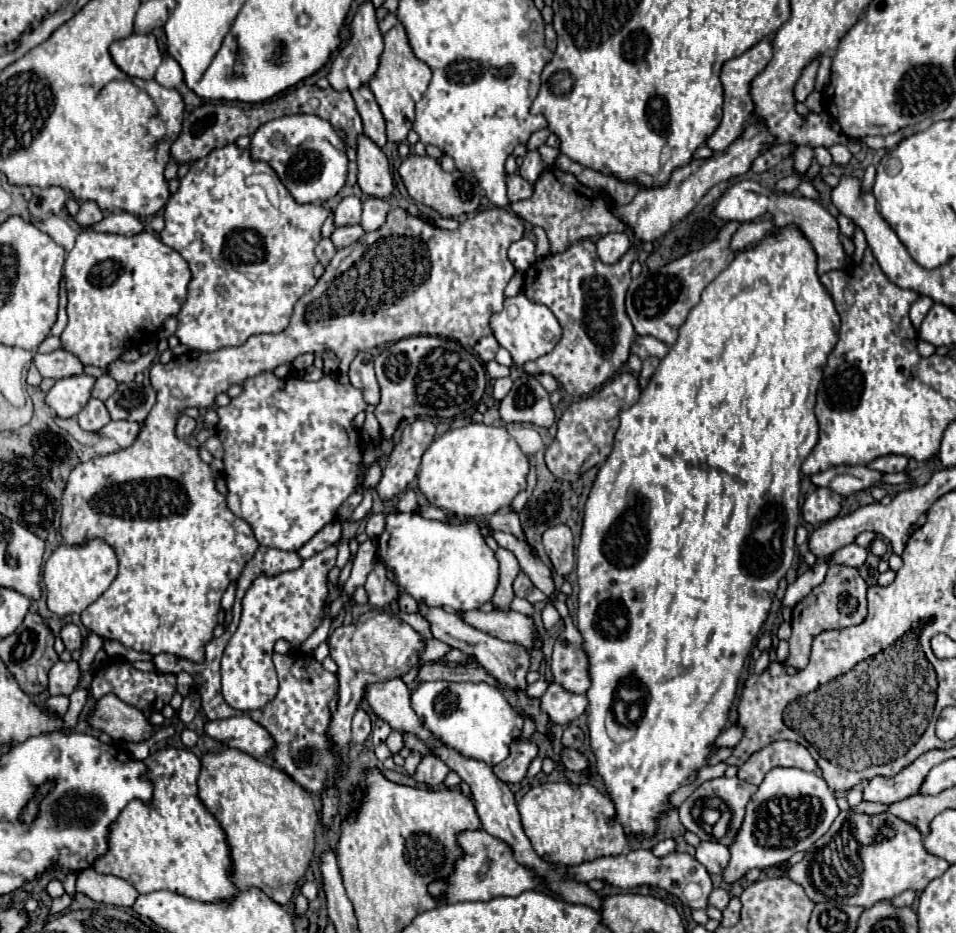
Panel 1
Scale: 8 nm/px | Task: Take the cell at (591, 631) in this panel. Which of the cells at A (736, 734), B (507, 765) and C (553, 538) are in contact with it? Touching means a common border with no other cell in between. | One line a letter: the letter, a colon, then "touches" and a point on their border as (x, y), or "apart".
A: touches (716, 738)
B: apart
C: touches (575, 556)

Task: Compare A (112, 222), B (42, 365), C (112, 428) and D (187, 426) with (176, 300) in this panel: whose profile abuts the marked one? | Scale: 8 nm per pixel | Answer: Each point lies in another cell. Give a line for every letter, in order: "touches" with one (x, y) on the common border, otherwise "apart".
A: touches (116, 233)
B: touches (74, 355)
C: apart
D: apart

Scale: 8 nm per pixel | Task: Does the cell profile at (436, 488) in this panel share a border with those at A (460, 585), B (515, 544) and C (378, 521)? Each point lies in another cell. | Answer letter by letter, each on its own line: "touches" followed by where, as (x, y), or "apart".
A: touches (468, 517)
B: apart
C: apart

